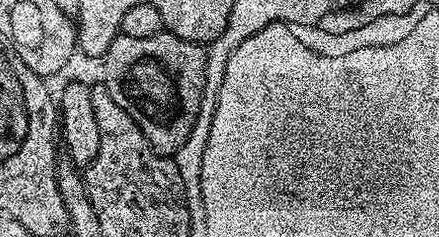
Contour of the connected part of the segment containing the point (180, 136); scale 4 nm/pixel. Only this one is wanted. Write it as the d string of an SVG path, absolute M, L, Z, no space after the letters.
M165 30L148 38L130 38L120 34L108 46L104 63L104 83L108 94L112 94L112 102L118 103L127 112L128 118L132 118L136 126L140 126L144 138L148 138L148 142L159 156L173 157L174 153L180 150L180 146L184 146L188 134L192 134L196 114L200 114L200 94L204 94L206 48Z

